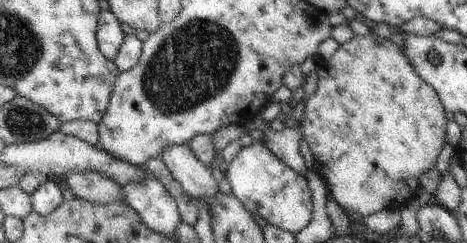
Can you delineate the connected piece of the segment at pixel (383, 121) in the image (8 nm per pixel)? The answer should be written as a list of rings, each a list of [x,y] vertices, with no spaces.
[[[370,34],[366,36],[354,35],[350,40],[341,44],[335,53],[316,70],[320,73],[316,92],[305,101],[304,119],[301,120],[303,140],[308,142],[312,150],[316,168],[329,186],[330,197],[344,210],[354,212],[363,217],[369,217],[388,207],[401,208],[412,197],[422,191],[420,176],[426,174],[435,166],[438,154],[447,142],[448,113],[444,110],[438,93],[412,68],[403,48],[396,43],[380,35]]]

